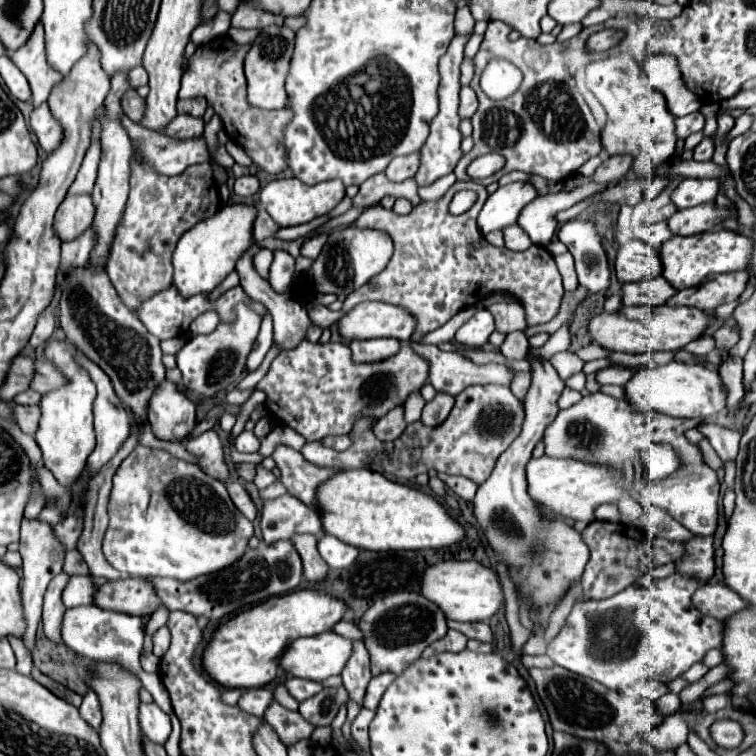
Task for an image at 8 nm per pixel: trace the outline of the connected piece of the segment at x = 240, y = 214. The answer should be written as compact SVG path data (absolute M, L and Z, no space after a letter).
M226 204L220 208L214 218L206 222L198 222L198 226L190 228L178 242L172 264L174 264L174 284L182 296L194 296L200 292L212 292L236 266L238 258L242 258L242 250L254 244L254 236L250 234L250 226L254 224L254 204Z

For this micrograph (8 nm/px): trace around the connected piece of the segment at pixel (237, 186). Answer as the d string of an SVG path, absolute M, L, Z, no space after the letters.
M240 176L234 182L234 194L242 198L252 198L254 194L258 194L258 190L260 190L260 182L256 176Z

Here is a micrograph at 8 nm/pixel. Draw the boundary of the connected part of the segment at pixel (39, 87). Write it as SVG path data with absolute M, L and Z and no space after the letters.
M40 20L34 26L34 32L30 34L30 40L26 42L26 46L18 48L12 54L12 62L28 78L34 106L40 106L42 102L46 102L52 86L62 80L62 74L58 74L58 70L54 70L46 62L46 44L44 44L44 30Z

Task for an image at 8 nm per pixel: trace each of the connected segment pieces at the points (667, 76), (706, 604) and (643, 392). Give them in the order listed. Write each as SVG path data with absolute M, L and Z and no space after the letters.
M652 56L652 58L646 60L644 70L646 70L652 86L662 90L670 114L686 116L690 112L700 110L698 98L684 86L684 82L678 74L676 58L672 58L672 56Z
M706 584L694 594L694 606L702 614L724 622L726 618L730 618L738 610L744 610L750 604L724 584Z
M670 362L666 366L656 366L656 368L654 366L638 368L634 376L626 382L624 394L628 404L638 414L662 412L674 418L708 418L726 408L726 396L720 386L718 372L678 362Z

